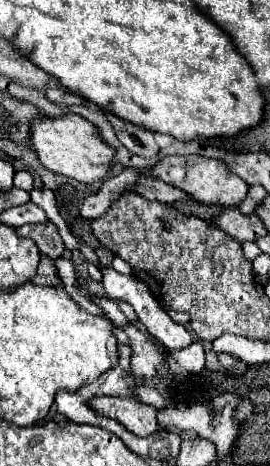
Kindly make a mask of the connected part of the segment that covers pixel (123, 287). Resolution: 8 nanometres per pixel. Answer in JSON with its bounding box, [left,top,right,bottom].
[100,266,194,350]

